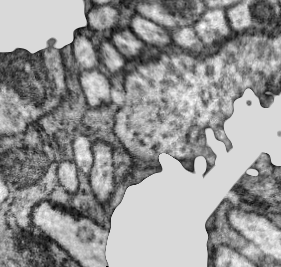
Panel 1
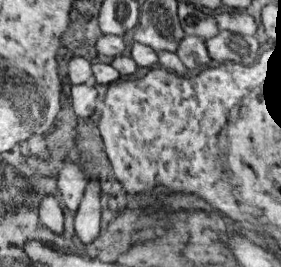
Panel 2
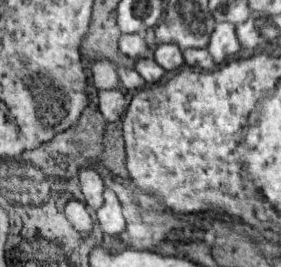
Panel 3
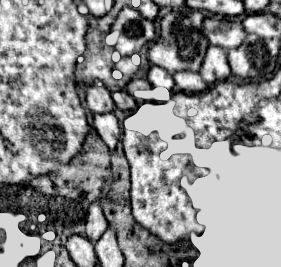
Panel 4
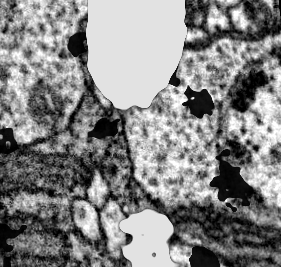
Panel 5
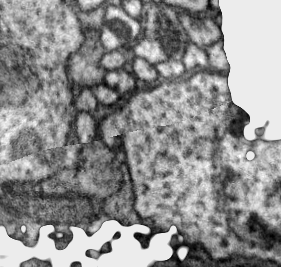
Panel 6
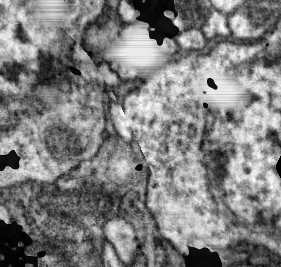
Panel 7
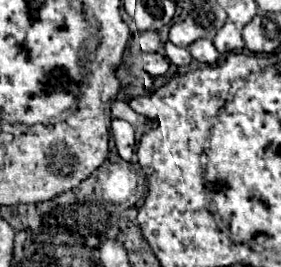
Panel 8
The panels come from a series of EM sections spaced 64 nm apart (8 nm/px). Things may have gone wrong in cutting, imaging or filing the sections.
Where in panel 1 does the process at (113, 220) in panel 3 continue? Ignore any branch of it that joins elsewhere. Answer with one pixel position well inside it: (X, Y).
(102, 185)

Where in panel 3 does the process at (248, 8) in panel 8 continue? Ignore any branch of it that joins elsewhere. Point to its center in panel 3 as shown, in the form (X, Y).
(235, 9)

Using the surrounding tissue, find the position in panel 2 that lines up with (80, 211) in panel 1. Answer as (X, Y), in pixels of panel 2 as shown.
(62, 239)

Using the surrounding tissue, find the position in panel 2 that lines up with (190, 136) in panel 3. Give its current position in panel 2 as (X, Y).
(166, 137)

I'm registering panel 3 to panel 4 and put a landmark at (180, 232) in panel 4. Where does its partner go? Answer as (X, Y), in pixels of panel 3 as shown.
(188, 213)

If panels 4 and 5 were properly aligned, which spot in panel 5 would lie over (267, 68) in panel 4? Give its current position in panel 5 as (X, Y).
(267, 22)

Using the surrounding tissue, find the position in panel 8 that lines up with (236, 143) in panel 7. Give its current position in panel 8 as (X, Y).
(241, 154)

